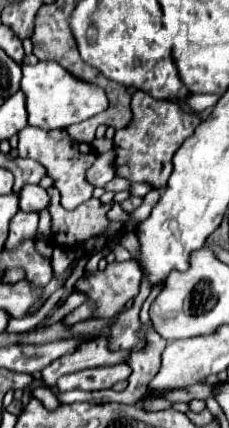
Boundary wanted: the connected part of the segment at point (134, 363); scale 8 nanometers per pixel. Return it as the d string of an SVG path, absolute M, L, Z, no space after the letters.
M150 330L146 334L146 350L134 352L128 356L126 364L132 368L132 374L128 378L128 388L124 392L114 392L114 390L102 390L102 392L66 392L58 394L58 400L62 404L72 404L72 402L124 402L124 404L138 404L148 396L148 382L154 378L160 366L160 354L166 348L166 340L160 338L156 330Z

